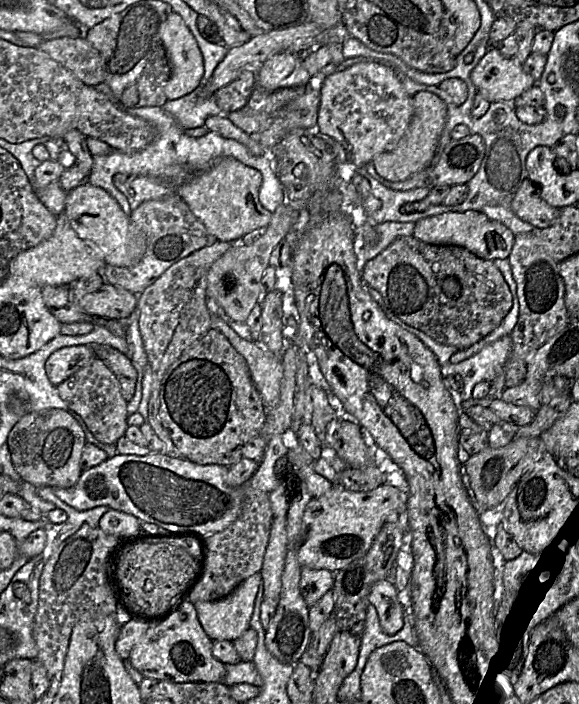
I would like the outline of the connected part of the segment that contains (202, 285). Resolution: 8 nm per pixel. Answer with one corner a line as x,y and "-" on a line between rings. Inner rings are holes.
217,240
172,264
137,298
139,329
148,364
154,373
152,393
148,402
147,422
164,443
168,454
177,455
175,446
159,417
160,387
169,366
210,328
210,311
206,296
206,276
211,265
233,246
233,242

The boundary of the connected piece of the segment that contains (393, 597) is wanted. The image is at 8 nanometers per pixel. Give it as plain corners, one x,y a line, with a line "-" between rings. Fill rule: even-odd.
388,580
376,582
369,595
369,600
375,606
380,626
388,634
396,634
403,628
405,611
398,600
395,586

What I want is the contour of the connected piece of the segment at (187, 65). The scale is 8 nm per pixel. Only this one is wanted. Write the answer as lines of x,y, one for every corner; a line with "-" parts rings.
171,12
161,28
161,39
170,63
170,78
164,91
168,100
191,93
202,80
203,57
182,17

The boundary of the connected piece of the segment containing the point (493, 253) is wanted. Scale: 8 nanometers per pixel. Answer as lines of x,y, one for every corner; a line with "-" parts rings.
475,210
446,212
415,222
413,237
431,245
461,246
484,260
508,259
515,241
514,233
504,224

